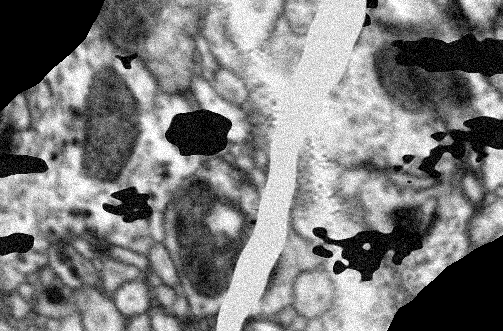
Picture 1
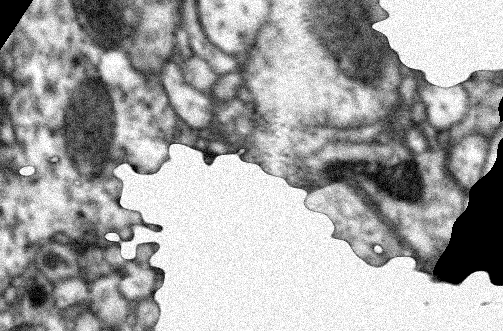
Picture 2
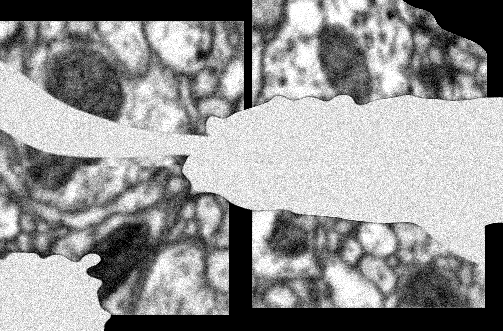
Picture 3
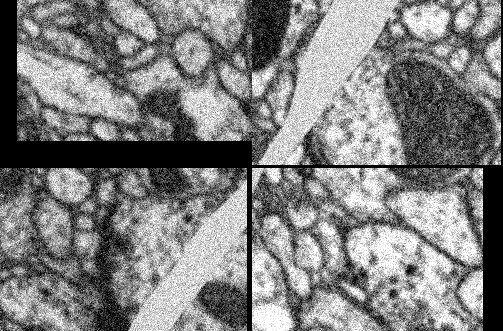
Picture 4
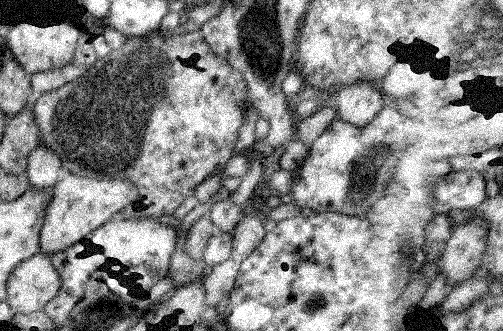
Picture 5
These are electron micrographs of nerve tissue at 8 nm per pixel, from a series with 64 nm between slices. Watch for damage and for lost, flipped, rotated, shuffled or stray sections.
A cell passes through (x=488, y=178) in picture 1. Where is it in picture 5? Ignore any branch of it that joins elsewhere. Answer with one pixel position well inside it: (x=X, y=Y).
(x=134, y=15)

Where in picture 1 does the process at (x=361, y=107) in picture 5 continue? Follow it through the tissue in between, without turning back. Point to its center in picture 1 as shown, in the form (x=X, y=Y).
(x=314, y=296)

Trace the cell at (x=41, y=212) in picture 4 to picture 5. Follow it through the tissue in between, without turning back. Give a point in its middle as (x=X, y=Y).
(x=460, y=261)

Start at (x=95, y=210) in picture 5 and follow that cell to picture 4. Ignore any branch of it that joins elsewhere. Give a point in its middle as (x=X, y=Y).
(x=440, y=215)

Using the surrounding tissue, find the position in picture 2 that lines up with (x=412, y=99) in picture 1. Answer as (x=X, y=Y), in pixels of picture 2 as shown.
(x=357, y=62)

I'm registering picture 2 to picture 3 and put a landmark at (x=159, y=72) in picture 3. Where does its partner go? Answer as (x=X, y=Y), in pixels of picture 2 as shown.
(x=265, y=35)

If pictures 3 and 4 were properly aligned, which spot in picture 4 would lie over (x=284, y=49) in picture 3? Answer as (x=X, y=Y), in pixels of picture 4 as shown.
(x=264, y=281)

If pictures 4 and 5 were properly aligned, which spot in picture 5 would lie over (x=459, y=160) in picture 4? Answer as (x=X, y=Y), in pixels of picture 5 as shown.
(x=91, y=151)

